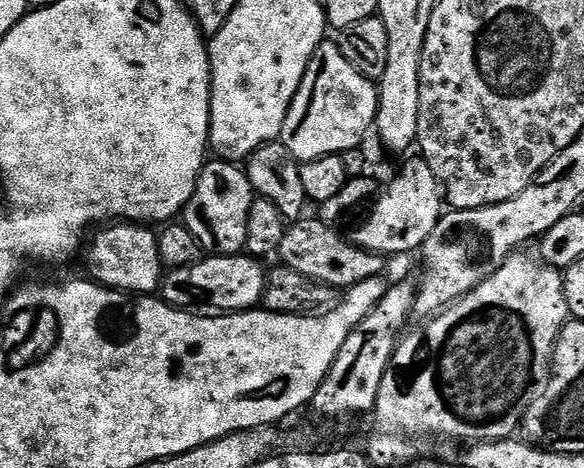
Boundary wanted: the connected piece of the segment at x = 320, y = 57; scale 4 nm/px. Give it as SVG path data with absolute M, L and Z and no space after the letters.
M324 42L313 54L309 66L305 70L305 78L301 78L301 86L285 114L281 142L300 162L316 160L322 156L338 156L345 151L360 147L375 127L375 115L379 109L379 90L376 81L358 72L341 54L338 43Z

